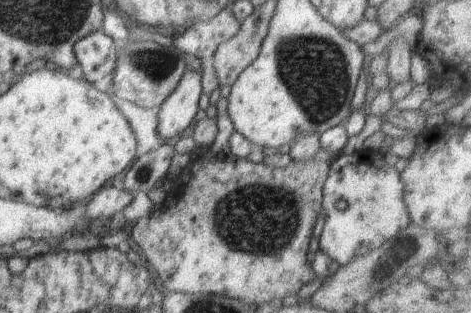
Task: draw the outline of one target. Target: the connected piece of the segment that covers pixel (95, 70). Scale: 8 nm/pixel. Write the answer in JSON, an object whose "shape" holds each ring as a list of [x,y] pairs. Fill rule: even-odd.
{"shape":[[[100,29],[74,44],[77,63],[89,84],[94,85],[115,69],[117,58],[113,41]]]}

